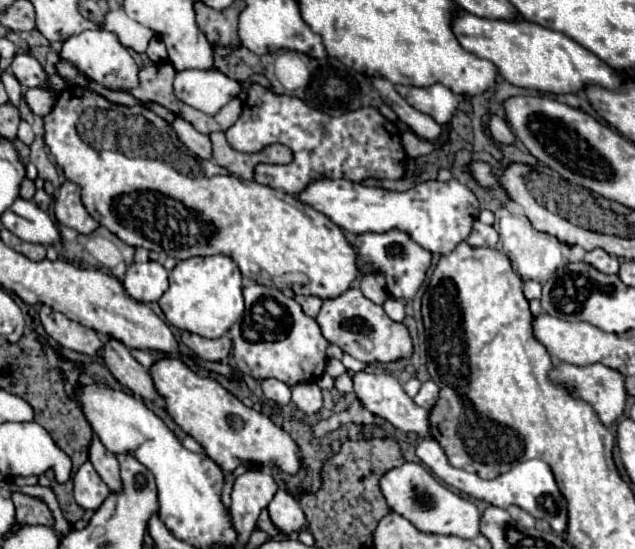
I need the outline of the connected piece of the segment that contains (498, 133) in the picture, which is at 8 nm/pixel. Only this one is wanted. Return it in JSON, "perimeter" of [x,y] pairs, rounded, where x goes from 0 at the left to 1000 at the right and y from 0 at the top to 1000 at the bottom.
{"perimeter":[[[773,213],[773,220],[770,220],[770,239],[773,239],[773,246],[776,246],[776,253],[780,257],[786,257],[786,260],[795,260],[795,264],[805,264],[808,260],[808,242],[805,242],[805,235],[802,235],[802,228],[798,228],[798,220],[792,217],[792,213]]]}

